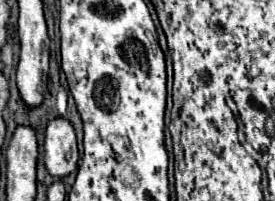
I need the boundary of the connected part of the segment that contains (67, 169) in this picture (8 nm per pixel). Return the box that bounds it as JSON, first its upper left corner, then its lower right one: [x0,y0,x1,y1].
[44,118,78,178]

